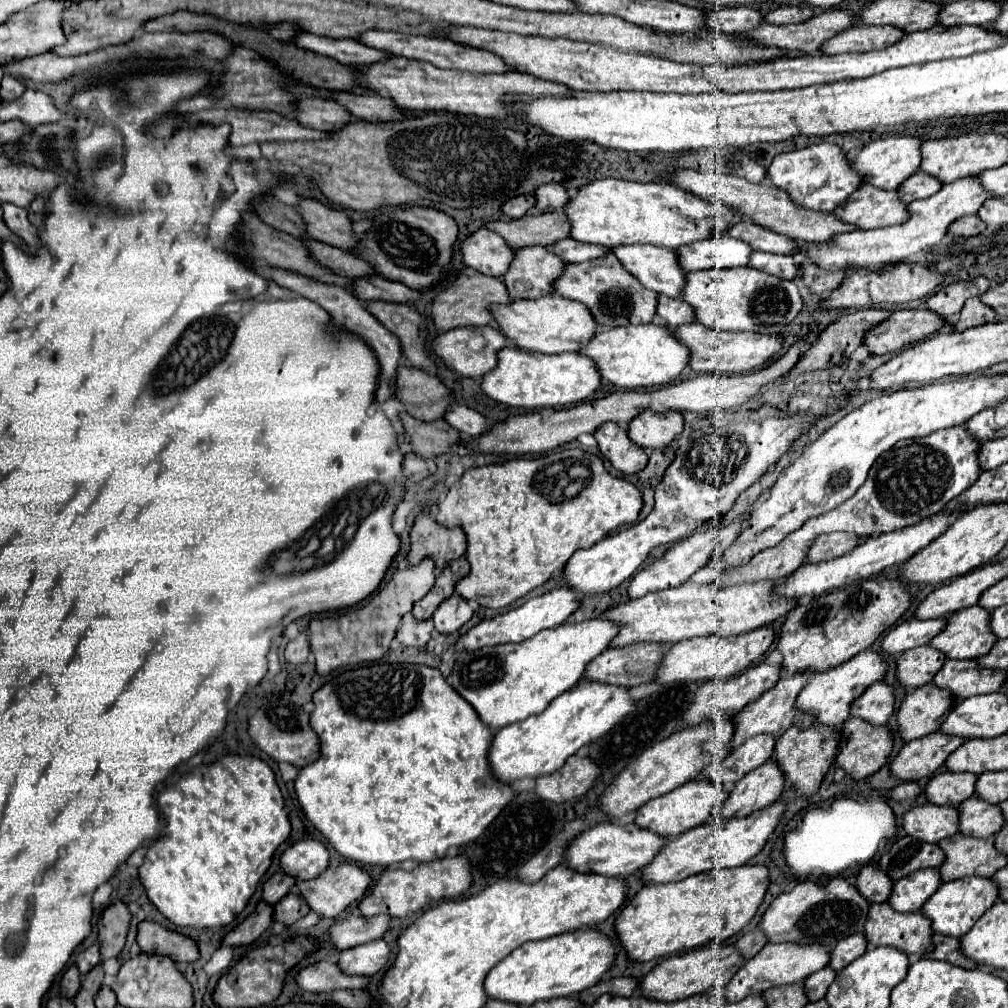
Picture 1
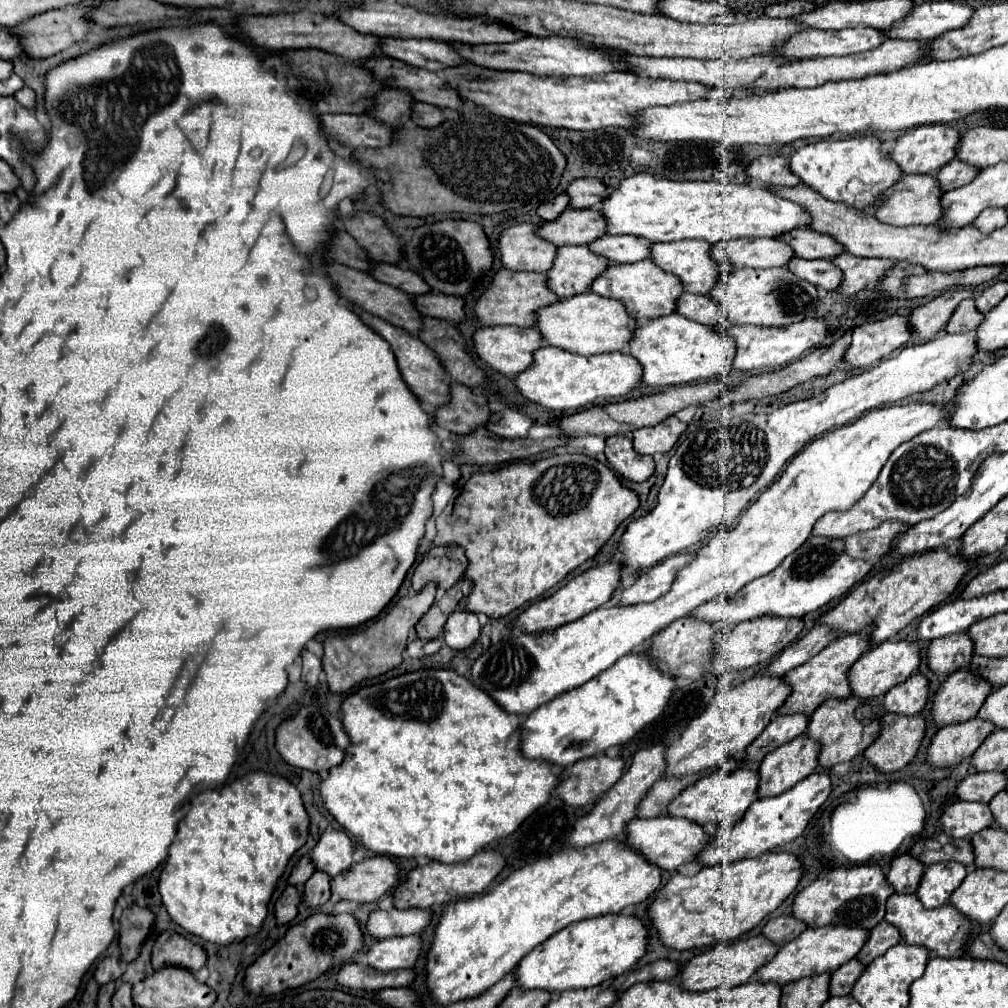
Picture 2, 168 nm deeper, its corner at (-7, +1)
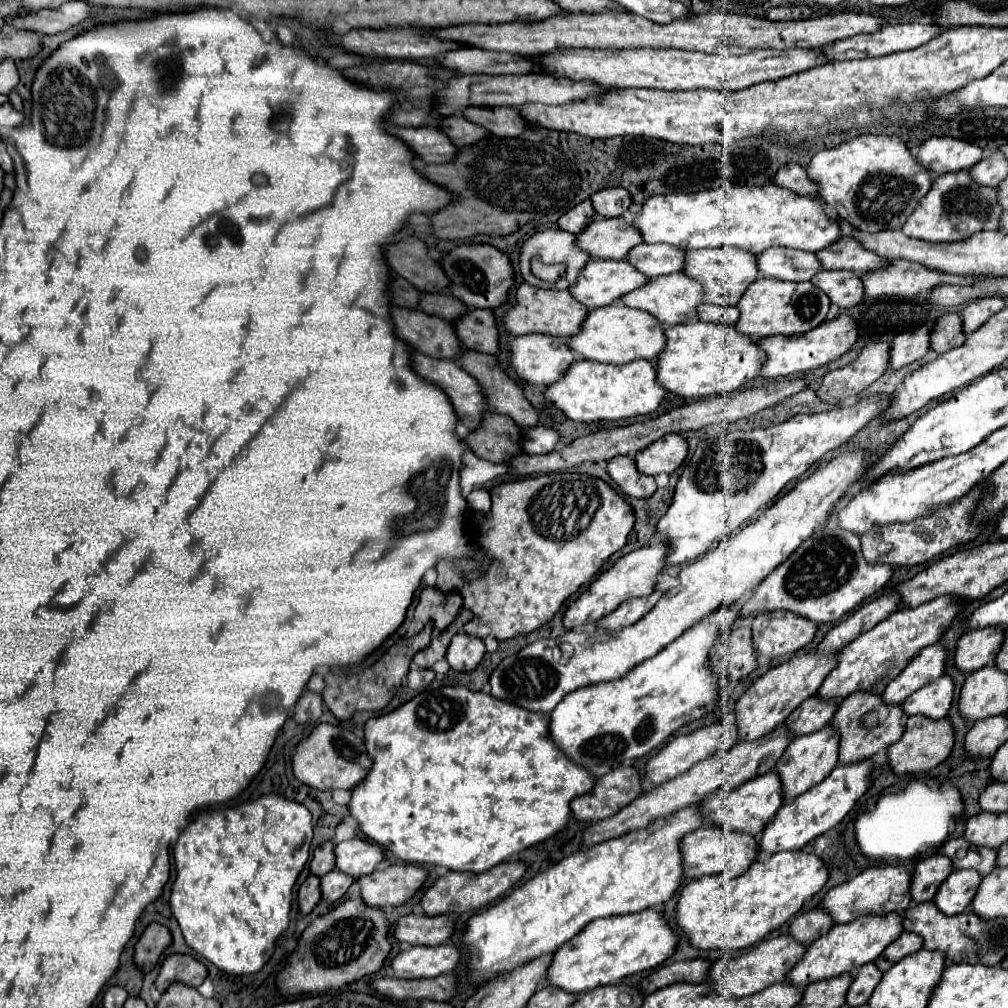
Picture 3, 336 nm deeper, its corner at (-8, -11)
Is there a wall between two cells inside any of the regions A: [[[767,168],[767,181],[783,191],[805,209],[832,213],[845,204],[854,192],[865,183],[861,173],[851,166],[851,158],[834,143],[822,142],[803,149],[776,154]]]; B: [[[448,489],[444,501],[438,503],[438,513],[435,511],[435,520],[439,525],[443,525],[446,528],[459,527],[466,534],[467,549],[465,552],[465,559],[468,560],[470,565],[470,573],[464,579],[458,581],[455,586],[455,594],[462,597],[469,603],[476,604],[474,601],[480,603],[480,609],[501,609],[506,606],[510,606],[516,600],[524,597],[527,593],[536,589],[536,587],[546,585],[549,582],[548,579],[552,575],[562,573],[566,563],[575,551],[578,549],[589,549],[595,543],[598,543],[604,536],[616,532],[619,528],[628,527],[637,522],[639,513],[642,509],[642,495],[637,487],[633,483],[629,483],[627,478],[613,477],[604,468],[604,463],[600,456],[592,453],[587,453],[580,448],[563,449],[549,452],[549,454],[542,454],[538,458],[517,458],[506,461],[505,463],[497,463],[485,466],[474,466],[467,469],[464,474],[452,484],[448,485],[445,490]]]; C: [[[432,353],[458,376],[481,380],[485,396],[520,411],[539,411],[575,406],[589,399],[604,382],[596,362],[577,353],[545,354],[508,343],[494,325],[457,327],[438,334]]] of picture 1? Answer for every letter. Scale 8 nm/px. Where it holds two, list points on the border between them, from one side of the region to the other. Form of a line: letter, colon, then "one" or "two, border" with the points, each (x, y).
A: one
B: one
C: two, border (509, 344), (497, 353), (497, 363), (481, 379)

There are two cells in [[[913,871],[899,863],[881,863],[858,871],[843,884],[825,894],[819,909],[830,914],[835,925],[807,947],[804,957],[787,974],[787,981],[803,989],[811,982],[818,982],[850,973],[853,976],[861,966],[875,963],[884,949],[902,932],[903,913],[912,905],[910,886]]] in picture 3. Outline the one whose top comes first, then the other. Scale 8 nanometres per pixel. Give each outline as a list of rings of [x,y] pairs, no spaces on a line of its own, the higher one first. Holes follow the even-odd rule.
[[[892,862],[865,868],[843,884],[831,888],[825,894],[819,909],[830,914],[835,924],[847,924],[867,915],[902,912],[913,903],[910,892],[912,873],[913,871],[907,870],[904,865]]]
[[[902,912],[867,915],[847,924],[835,924],[830,932],[808,945],[804,957],[788,972],[787,981],[803,989],[811,982],[835,978],[845,973],[854,976],[861,966],[875,963],[884,949],[897,940],[902,932],[904,932]]]

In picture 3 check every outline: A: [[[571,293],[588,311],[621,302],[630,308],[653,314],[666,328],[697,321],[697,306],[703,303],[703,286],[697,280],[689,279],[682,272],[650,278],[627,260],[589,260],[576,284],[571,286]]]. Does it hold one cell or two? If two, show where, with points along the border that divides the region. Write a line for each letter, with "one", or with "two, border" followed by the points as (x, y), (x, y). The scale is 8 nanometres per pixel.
A: two, border (650, 278), (644, 285), (626, 293), (620, 301)

